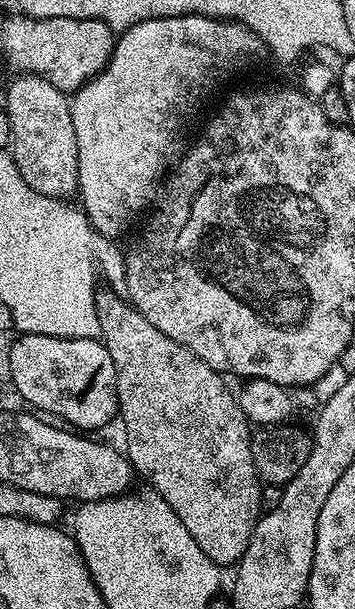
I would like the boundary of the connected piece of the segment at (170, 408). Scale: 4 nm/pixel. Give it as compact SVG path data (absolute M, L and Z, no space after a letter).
M100 289L96 293L96 312L100 326L98 338L110 353L110 361L114 361L116 396L120 402L118 415L121 420L124 418L124 439L128 442L128 447L126 446L128 462L132 464L133 472L139 478L141 475L142 478L152 482L149 483L151 490L160 495L166 501L166 505L170 505L170 509L178 517L178 521L182 521L182 525L186 525L186 533L190 533L190 537L194 537L194 541L198 541L198 549L202 549L202 553L206 553L206 557L210 557L210 561L214 561L217 567L227 569L229 566L228 568L231 568L239 563L240 558L246 553L246 545L250 541L256 520L261 516L259 499L262 480L256 473L256 462L252 456L253 432L250 430L248 418L242 413L240 400L234 394L233 388L231 391L224 384L225 376L221 372L206 365L206 361L202 361L197 355L190 353L190 349L186 349L178 341L166 337L166 333L162 333L162 329L154 329L154 325L150 325L150 321L146 321L146 317L142 317L142 313L136 310L127 298L119 299L116 296L119 294L115 290L107 290Z

